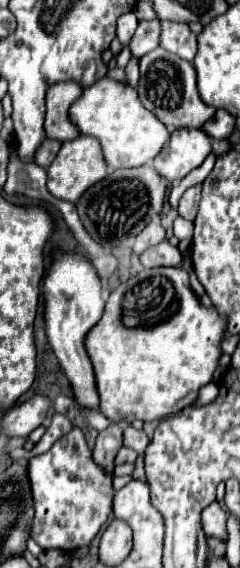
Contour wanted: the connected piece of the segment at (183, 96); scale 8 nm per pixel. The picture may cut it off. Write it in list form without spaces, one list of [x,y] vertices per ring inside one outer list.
[[[162,46],[154,48],[152,52],[140,58],[140,82],[138,82],[138,96],[152,114],[168,128],[200,128],[212,114],[216,112],[212,106],[204,104],[198,88],[196,88],[196,70],[190,62],[172,52],[164,50]]]

